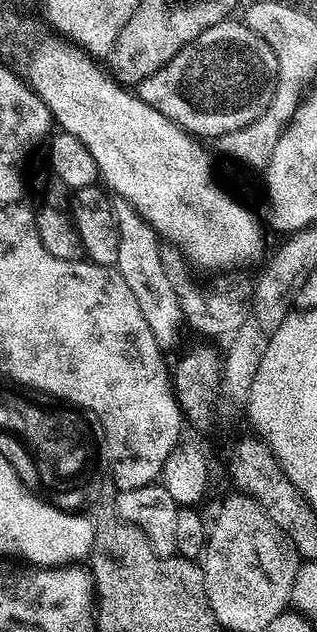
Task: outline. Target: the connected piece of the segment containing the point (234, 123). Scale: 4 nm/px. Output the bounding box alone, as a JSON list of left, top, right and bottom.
[136,18,278,138]

